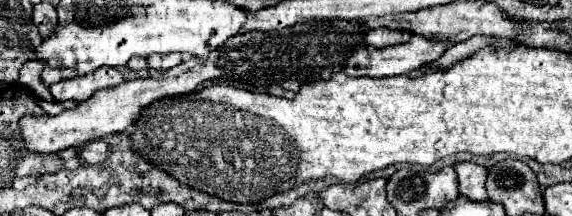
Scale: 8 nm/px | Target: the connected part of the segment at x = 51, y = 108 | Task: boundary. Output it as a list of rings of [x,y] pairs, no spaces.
[[[37,96],[39,100],[40,106],[49,114],[49,115],[57,115],[61,113],[65,109],[74,109],[77,107],[78,103],[74,101],[65,101],[62,103],[52,103],[47,102]]]

